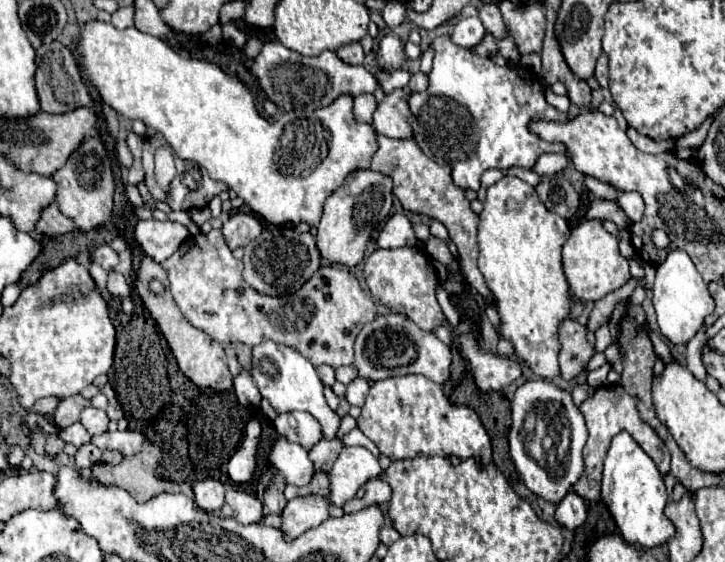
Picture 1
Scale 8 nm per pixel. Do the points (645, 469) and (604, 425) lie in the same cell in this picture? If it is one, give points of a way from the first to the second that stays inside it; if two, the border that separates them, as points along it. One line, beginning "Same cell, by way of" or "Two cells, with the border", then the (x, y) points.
Two cells, with the border (602, 500), (601, 489), (604, 460), (612, 440), (623, 431), (629, 433), (639, 443), (643, 451), (653, 459), (661, 475), (664, 476)

